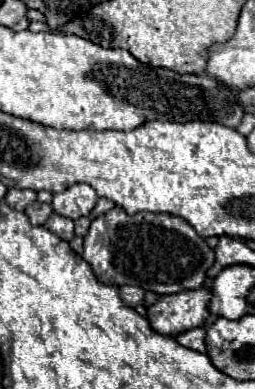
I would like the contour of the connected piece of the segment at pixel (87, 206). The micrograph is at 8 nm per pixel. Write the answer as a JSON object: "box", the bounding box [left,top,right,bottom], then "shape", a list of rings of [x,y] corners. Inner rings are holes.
{"box":[52,184,98,220],"shape":[[[74,184],[60,194],[54,194],[52,208],[60,216],[78,220],[80,216],[88,216],[90,210],[96,206],[96,202],[98,202],[98,194],[92,186]]]}

